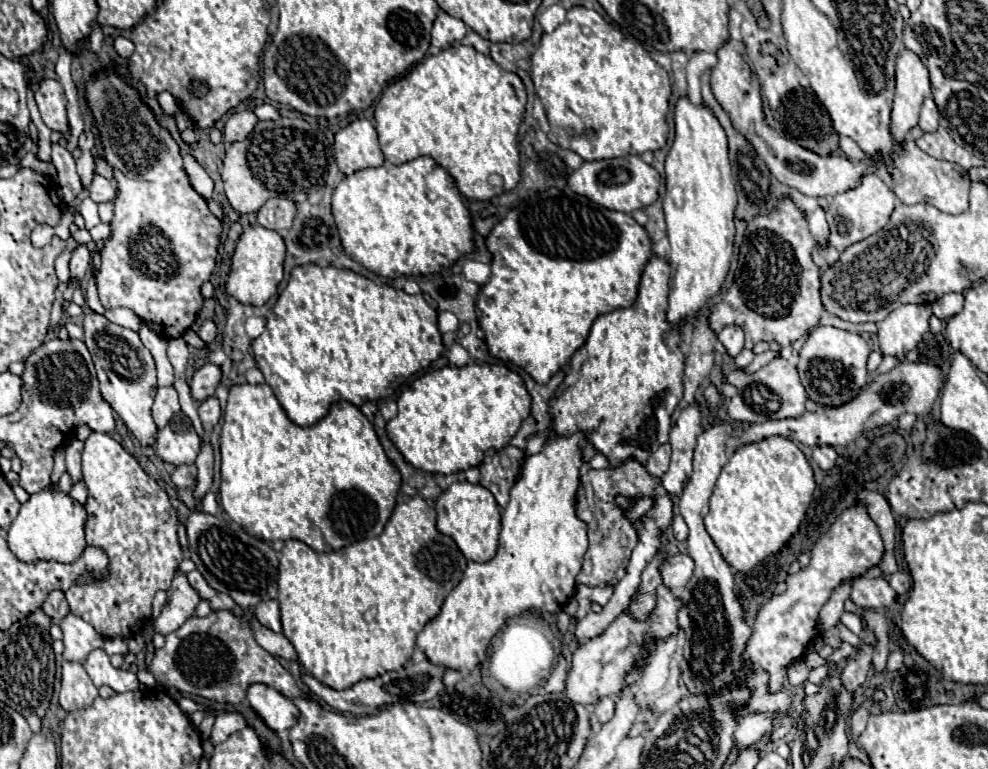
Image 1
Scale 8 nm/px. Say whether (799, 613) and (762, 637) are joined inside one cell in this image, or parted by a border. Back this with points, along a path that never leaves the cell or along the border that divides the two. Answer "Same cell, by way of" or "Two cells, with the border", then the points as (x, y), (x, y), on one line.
Same cell, by way of (783, 628)

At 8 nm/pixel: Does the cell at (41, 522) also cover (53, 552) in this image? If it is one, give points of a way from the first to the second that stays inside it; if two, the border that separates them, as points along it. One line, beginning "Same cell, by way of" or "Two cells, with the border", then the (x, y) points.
Same cell, by way of (53, 545)

